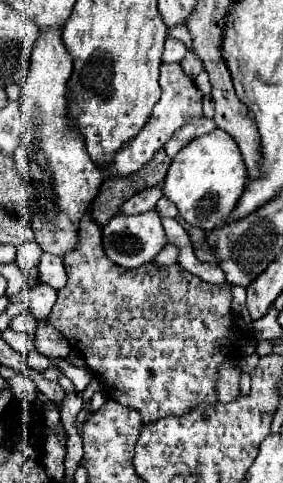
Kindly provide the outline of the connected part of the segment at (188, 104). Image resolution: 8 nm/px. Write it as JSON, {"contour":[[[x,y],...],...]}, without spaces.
{"contour":[[[163,63],[161,65],[161,99],[159,103],[153,107],[153,115],[149,117],[149,121],[143,125],[143,129],[127,143],[123,145],[117,155],[113,157],[113,161],[107,165],[109,175],[131,175],[135,171],[139,171],[147,161],[151,161],[151,157],[163,149],[163,145],[173,137],[173,133],[185,125],[189,119],[193,117],[201,117],[201,101],[203,101],[203,93],[195,87],[193,79],[187,77],[181,69],[179,63]]]}

